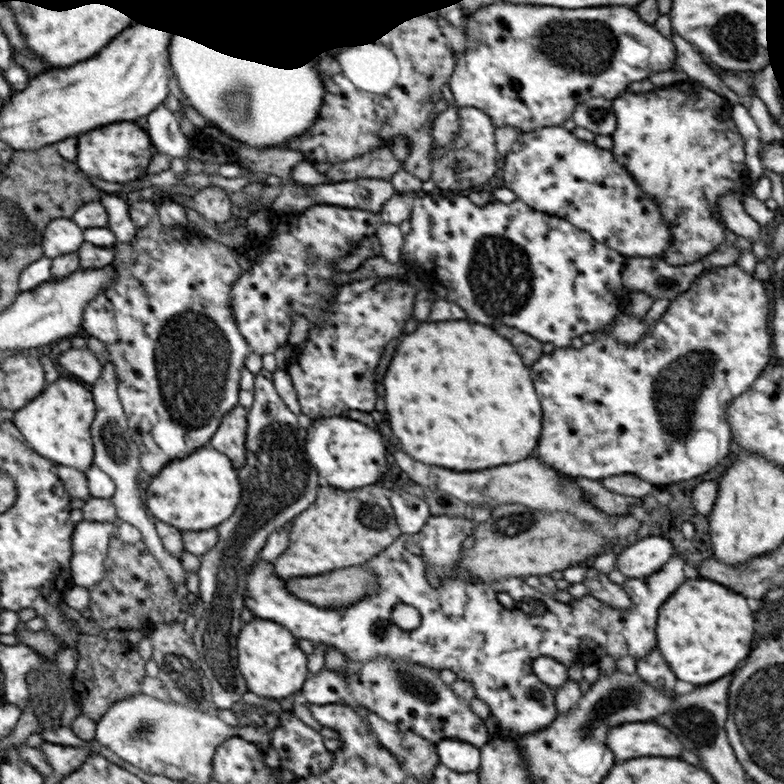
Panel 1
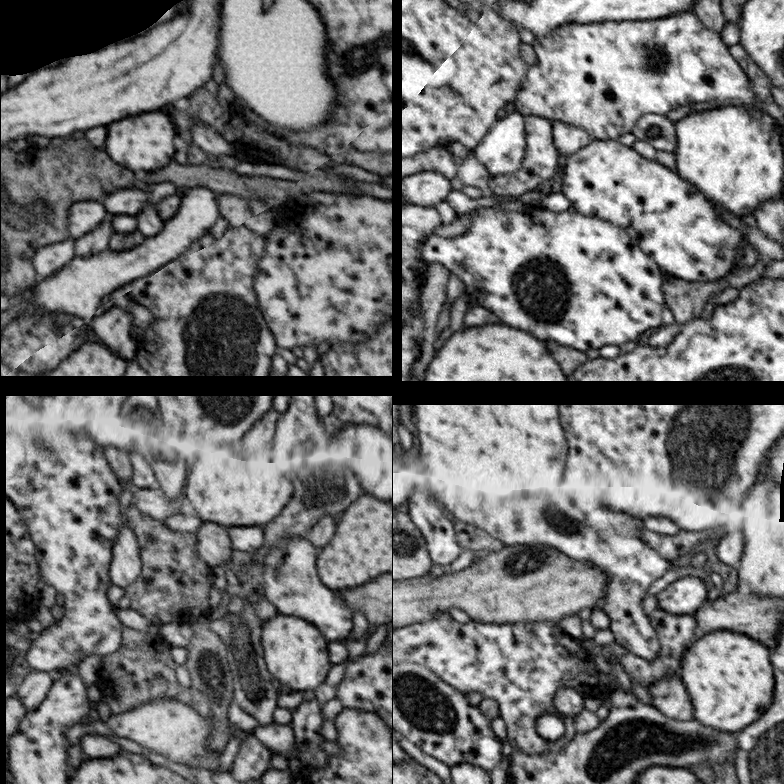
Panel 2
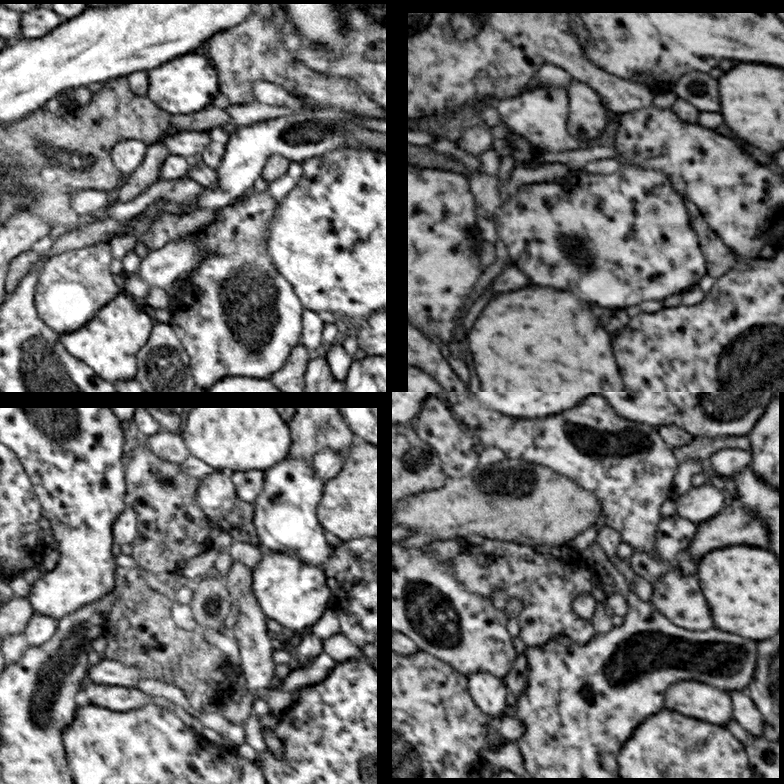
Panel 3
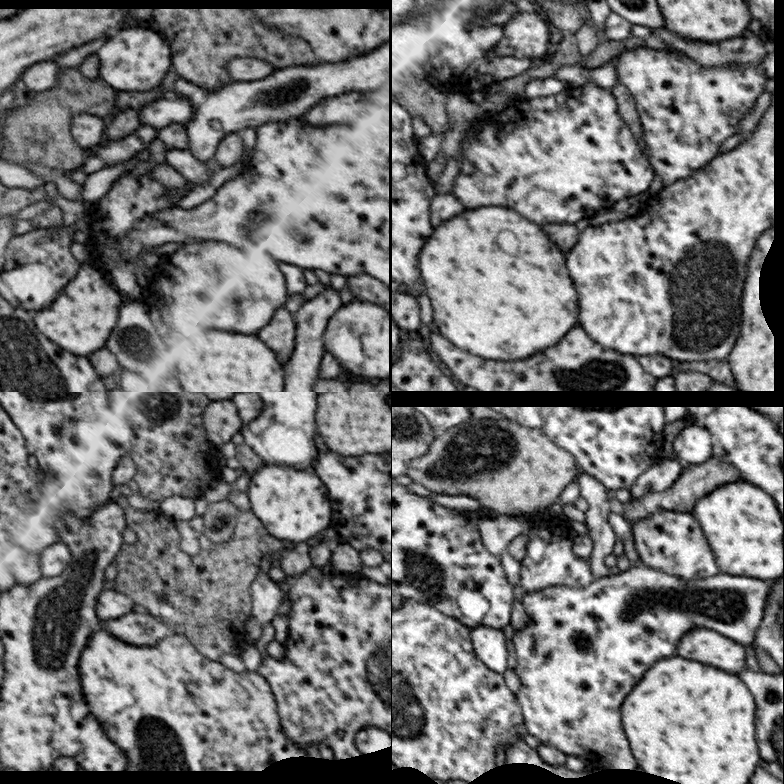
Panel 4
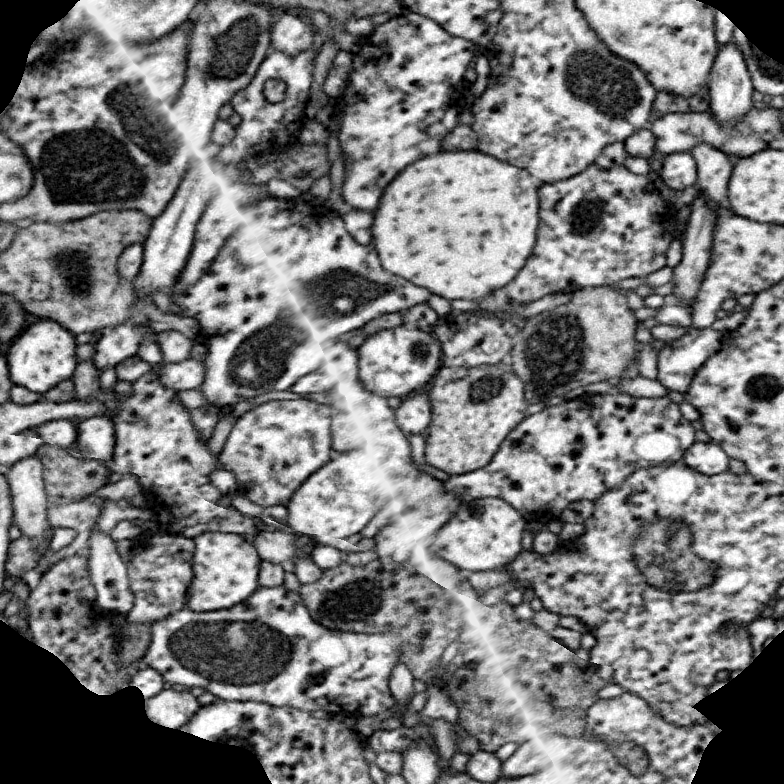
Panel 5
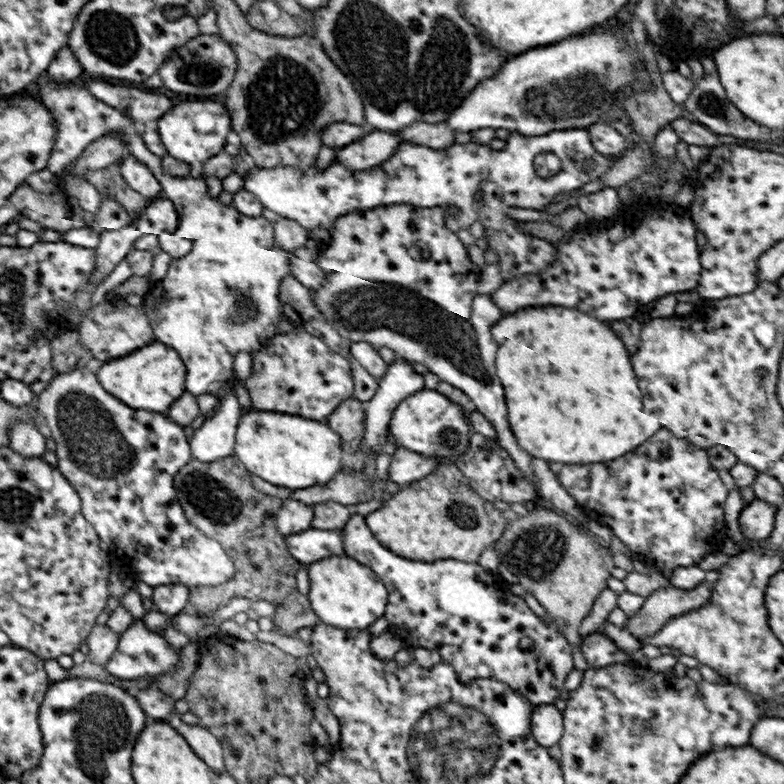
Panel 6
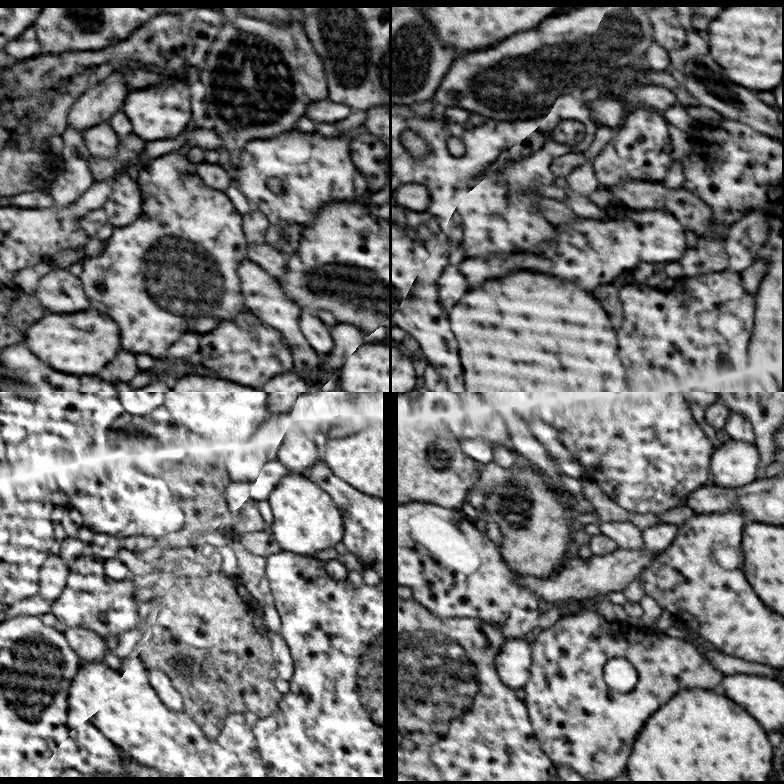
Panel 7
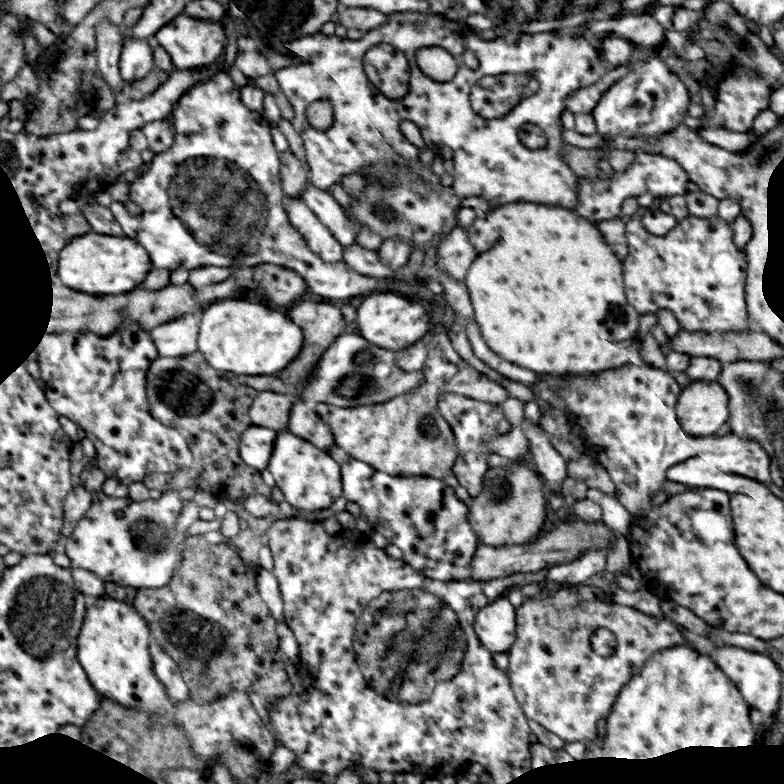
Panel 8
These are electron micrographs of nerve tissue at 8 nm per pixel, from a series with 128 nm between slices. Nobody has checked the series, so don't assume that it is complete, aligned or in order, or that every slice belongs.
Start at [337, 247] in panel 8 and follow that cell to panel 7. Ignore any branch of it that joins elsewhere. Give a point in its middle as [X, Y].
[263, 294]

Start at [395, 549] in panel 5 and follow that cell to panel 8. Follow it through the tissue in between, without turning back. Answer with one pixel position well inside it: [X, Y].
[271, 411]

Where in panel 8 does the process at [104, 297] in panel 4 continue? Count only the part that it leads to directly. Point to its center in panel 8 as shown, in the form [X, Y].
[94, 264]

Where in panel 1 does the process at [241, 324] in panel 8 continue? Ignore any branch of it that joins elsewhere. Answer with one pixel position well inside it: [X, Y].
[202, 491]

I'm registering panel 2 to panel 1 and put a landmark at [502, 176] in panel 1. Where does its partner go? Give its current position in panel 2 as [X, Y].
[554, 184]

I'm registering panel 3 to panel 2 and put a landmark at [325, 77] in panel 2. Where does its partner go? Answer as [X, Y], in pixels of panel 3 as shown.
[368, 18]

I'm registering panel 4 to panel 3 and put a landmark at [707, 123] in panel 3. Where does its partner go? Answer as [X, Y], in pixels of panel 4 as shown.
[642, 35]

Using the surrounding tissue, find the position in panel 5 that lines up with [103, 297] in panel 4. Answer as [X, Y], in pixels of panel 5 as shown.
[228, 542]

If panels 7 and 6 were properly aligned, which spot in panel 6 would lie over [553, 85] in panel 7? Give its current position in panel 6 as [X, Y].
[582, 96]

